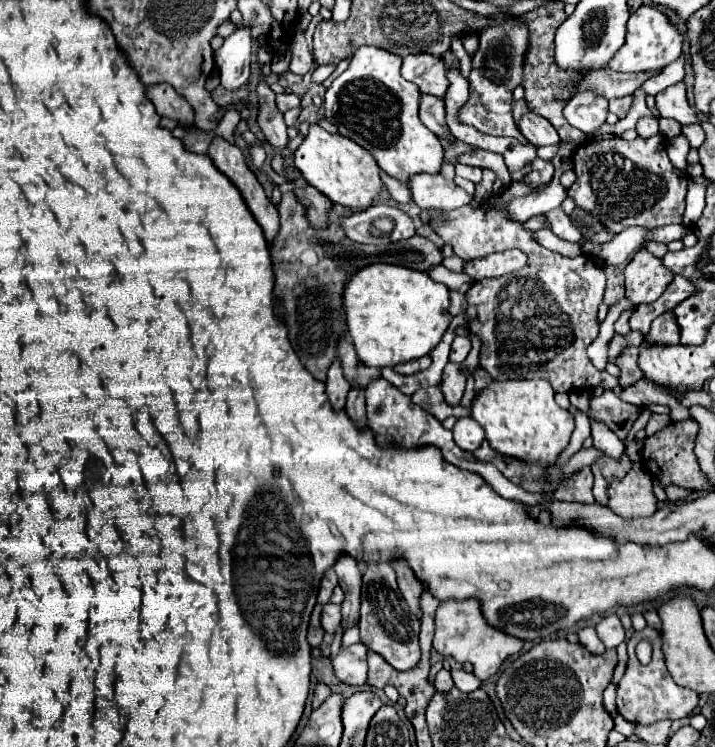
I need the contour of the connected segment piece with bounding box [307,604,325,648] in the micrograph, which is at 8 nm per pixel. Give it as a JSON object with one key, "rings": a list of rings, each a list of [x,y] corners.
{"rings":[[[317,604],[315,608],[313,608],[313,614],[311,614],[311,620],[309,620],[309,630],[307,630],[307,640],[309,640],[309,644],[315,648],[315,646],[319,646],[321,642],[323,642],[323,634],[325,632],[321,632],[321,622],[319,622],[319,616],[321,616],[321,604]]]}

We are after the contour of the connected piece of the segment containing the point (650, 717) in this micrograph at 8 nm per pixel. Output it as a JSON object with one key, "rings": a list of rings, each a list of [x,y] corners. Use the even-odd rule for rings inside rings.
{"rings":[[[647,626],[643,632],[633,632],[633,636],[627,642],[627,652],[629,652],[629,664],[625,670],[625,676],[621,678],[619,686],[617,686],[617,710],[619,714],[633,722],[633,724],[655,724],[659,720],[681,720],[685,716],[691,716],[691,712],[695,710],[697,702],[699,702],[699,694],[687,688],[681,688],[673,682],[673,678],[669,676],[669,670],[665,668],[665,658],[661,652],[661,638],[659,632],[651,626]],[[649,638],[653,644],[653,658],[647,666],[643,666],[637,656],[635,656],[635,646],[639,640]]]}

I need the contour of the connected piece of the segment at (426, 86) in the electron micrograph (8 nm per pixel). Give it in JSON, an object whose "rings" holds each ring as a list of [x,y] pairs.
{"rings":[[[413,54],[403,58],[401,74],[405,80],[417,84],[423,94],[433,94],[437,98],[445,98],[449,80],[445,72],[445,64],[441,64],[441,58],[437,56],[425,56],[425,54]]]}

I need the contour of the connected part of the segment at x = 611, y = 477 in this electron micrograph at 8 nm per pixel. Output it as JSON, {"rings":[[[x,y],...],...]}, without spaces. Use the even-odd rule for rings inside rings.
{"rings":[[[623,454],[621,456],[621,462],[609,458],[609,456],[603,456],[597,460],[597,464],[593,464],[593,474],[595,474],[595,486],[593,486],[593,496],[595,496],[595,502],[601,504],[601,506],[607,506],[609,502],[609,494],[607,494],[607,488],[611,482],[615,480],[621,480],[629,468],[631,468],[631,460]]]}

